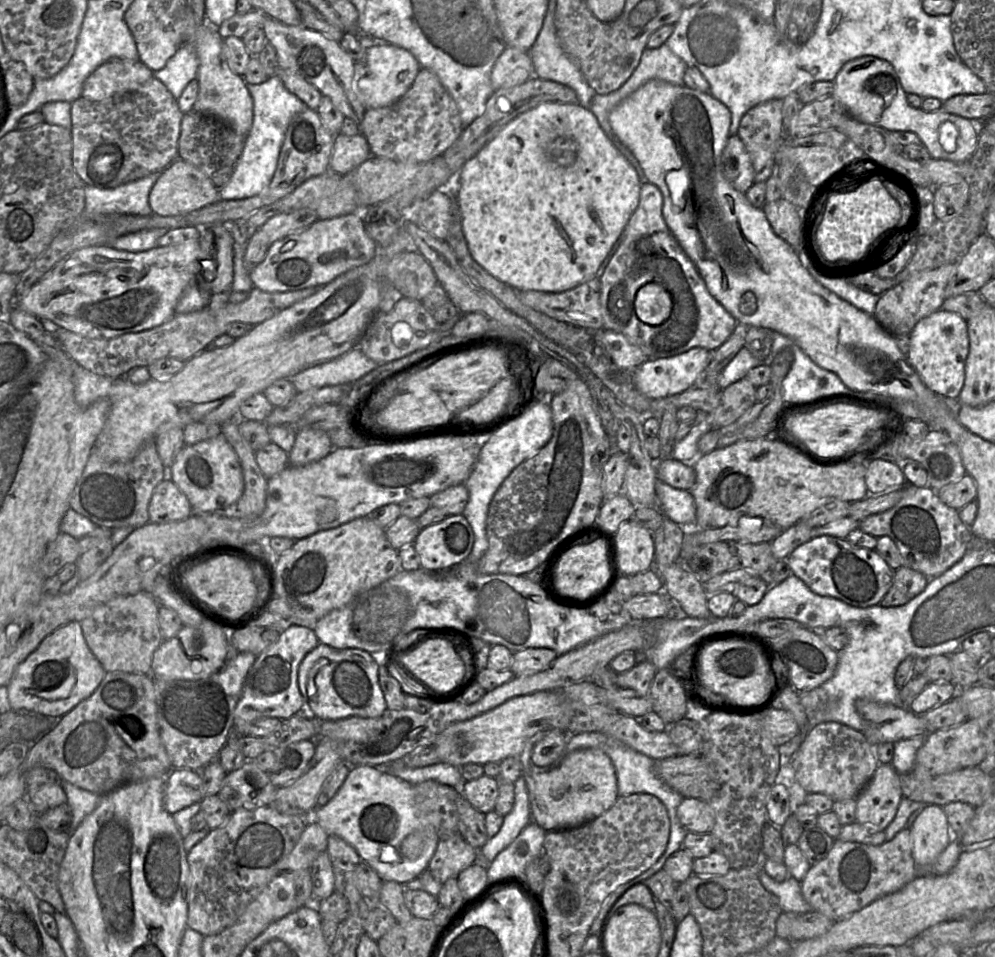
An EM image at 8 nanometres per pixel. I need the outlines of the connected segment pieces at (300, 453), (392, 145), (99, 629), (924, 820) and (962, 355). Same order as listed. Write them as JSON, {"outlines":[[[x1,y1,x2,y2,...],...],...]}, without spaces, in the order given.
{"outlines":[[[301,426,297,430,294,446,289,453,289,464,304,466,319,461,330,454,334,446,322,430]],[[421,68,409,90,394,104,365,111,359,124,371,156,422,164,442,155,464,130,455,101,432,71]],[[145,592,119,596,99,606,81,621,84,638,106,672,152,675,152,660,164,638,159,625,159,604]],[[925,805,911,828,912,857,916,866,926,867,935,862,954,839,941,806]],[[940,308,920,320,909,336,907,359,923,383,941,397,958,399,965,382,965,366,970,350,967,321,954,312]]]}

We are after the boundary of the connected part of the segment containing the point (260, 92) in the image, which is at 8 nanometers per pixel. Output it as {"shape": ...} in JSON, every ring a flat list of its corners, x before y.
{"shape":[[278,75,269,77,261,84,247,84,247,88,253,100,253,123,234,172,228,183,219,191,220,201,251,198,269,186,290,122,295,115,308,108,285,88]]}

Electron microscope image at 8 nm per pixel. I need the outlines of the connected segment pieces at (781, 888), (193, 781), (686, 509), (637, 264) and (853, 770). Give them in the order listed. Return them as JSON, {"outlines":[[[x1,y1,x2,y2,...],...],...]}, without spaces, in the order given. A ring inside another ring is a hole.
{"outlines":[[[764,870,758,872,758,878,763,887,778,898,782,912,807,913,812,911,809,904,803,898,801,882,798,880,788,876,786,880,777,882]],[[173,769,166,776,165,809,172,815,198,803,204,798,202,772,191,769]],[[657,479,657,508,679,525,696,521,695,501,689,490,674,488]],[[648,182,641,186,640,200,620,238,611,249,612,258,599,276,601,282,600,304,604,329,612,330,639,346,649,359,666,358,701,347,715,351,732,335,737,320,708,291,706,284,693,261,680,246,662,214,663,195,659,188],[656,282,672,295,673,309,670,317,660,325,641,321,635,311,638,290,646,283]],[[822,722,811,727,790,763,797,782,808,793,825,794,834,801,856,798,879,764,874,746,863,733,839,722]]]}

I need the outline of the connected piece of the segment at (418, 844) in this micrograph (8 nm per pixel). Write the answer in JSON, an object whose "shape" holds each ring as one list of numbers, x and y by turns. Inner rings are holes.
{"shape":[[351,766,338,792,325,806,315,808,317,822,328,835,336,835,350,844,361,860,369,864,383,881,406,884,421,874,433,857,439,837,424,817,418,817,415,804,415,786,403,781,384,767]]}

